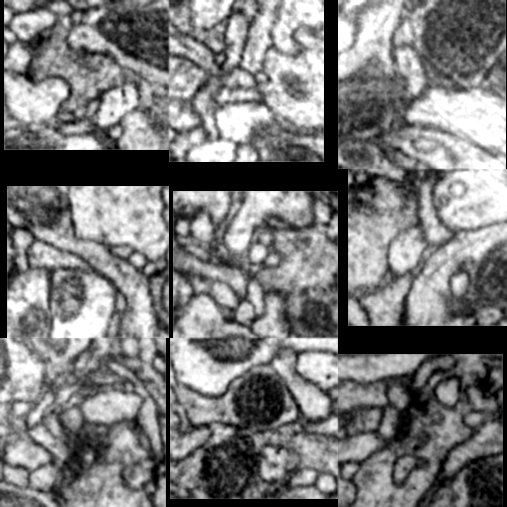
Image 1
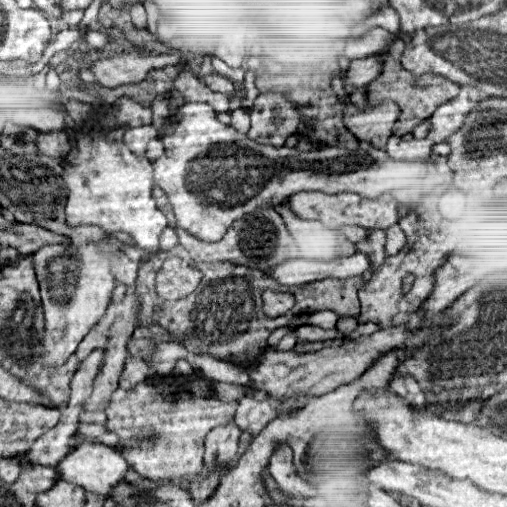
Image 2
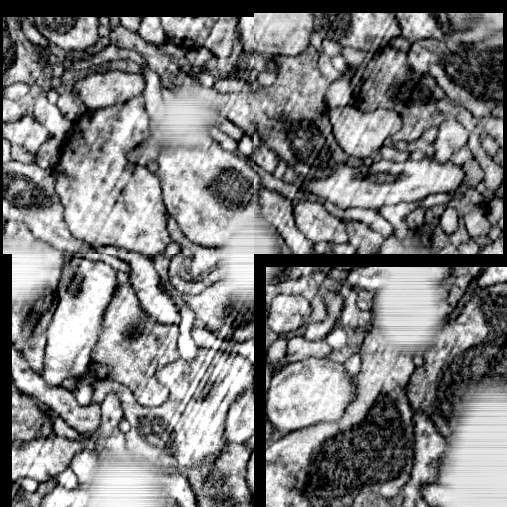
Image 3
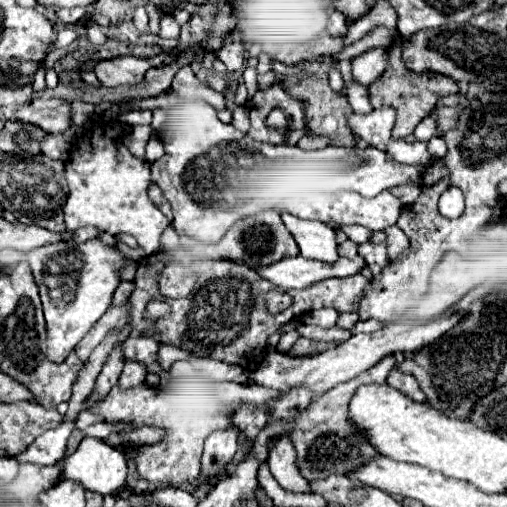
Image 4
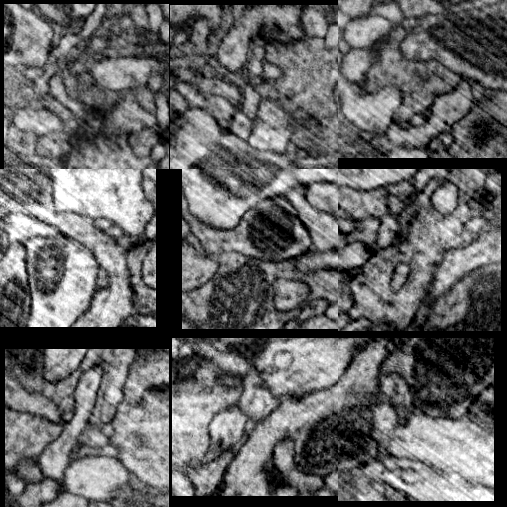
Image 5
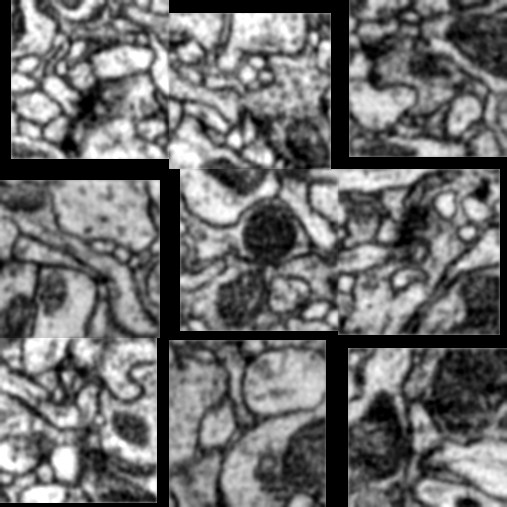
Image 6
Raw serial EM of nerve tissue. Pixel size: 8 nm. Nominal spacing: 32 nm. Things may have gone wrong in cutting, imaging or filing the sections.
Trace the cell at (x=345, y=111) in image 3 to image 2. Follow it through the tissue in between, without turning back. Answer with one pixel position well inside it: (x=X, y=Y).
(x=374, y=126)

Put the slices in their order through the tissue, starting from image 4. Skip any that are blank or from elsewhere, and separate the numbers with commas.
4, 2, 5, 1, 6, 3

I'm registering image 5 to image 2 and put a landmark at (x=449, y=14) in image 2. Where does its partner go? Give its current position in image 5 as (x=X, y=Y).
(x=449, y=2)

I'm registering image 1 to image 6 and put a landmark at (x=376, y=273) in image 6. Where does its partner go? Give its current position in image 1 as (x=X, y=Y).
(x=379, y=461)

